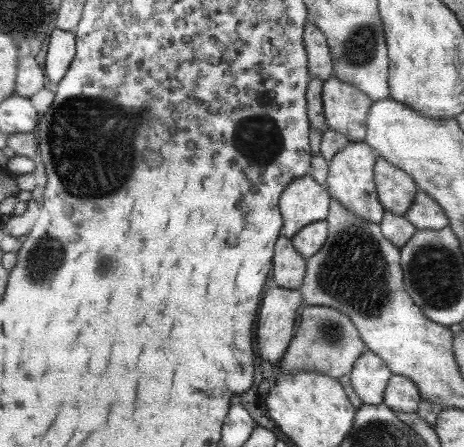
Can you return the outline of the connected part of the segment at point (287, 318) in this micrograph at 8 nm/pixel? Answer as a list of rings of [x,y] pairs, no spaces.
[[[273,285],[266,292],[258,315],[258,343],[260,360],[276,365],[293,341],[296,311],[302,305],[302,292]]]

